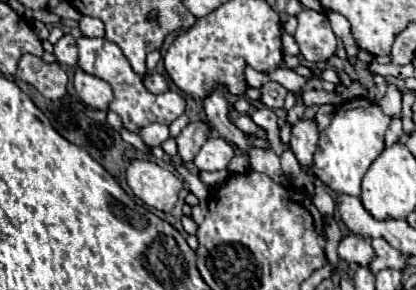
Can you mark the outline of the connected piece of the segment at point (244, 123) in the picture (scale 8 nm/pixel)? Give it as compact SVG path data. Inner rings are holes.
M246 113L238 117L236 127L240 127L246 135L256 135L256 137L260 137L260 139L264 139L264 141L266 141L266 131L264 131L264 129L260 129L260 127L250 119L250 115L246 115Z

